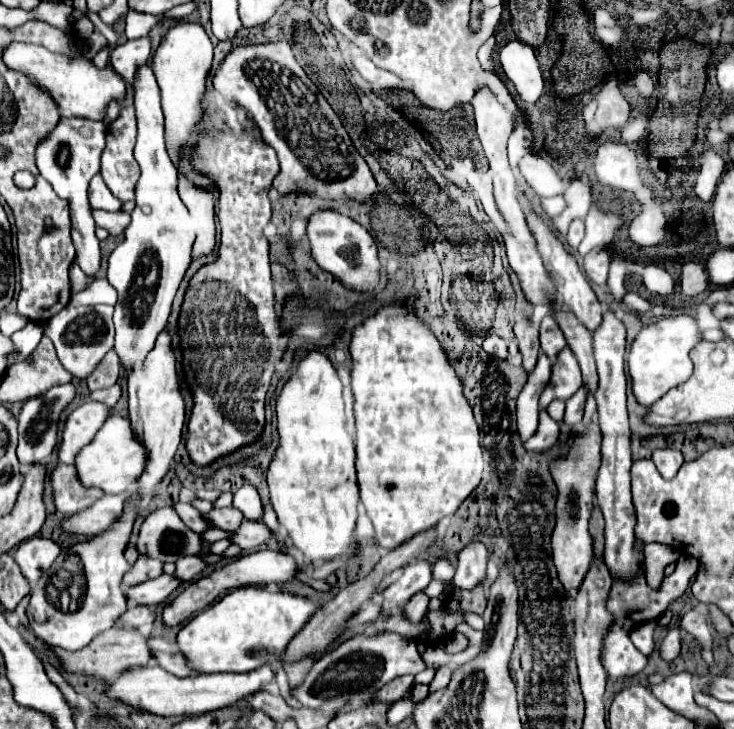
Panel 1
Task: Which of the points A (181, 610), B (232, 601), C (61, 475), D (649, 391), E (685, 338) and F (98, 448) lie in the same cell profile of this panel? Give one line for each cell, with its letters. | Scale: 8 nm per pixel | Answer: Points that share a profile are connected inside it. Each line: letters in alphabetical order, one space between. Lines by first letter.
A
B
C
D E
F

